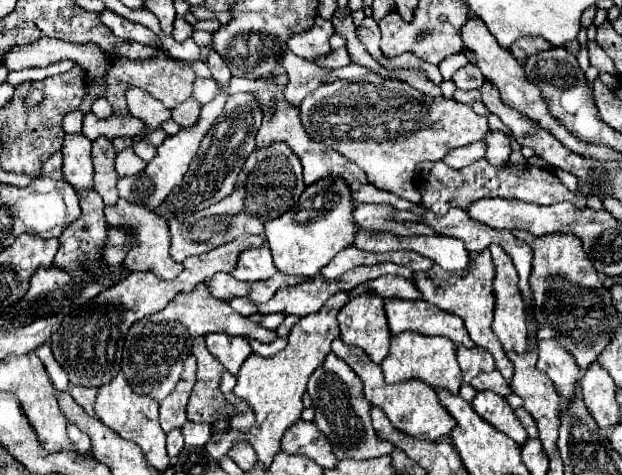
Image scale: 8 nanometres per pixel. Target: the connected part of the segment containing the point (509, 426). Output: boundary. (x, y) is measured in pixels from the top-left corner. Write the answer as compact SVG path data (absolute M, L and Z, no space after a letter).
M480 391L472 401L472 407L482 419L486 419L490 425L506 433L508 437L512 437L518 445L524 445L528 441L526 429L514 415L514 409L508 405L506 397L498 397L496 393L490 391Z

